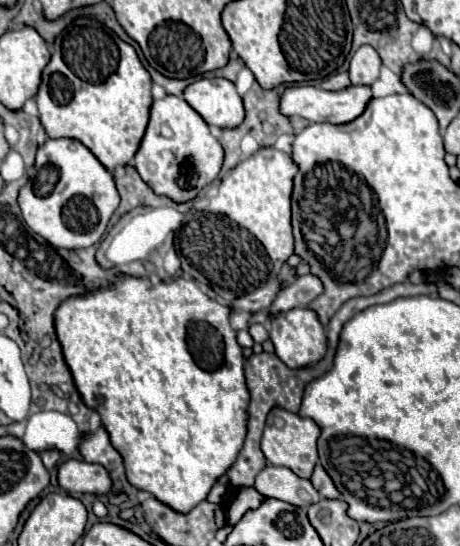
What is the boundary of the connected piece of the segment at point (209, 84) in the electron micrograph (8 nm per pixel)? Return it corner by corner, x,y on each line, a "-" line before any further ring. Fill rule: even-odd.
201,78
183,90
183,98
213,128
235,128
245,118
241,96
225,78

